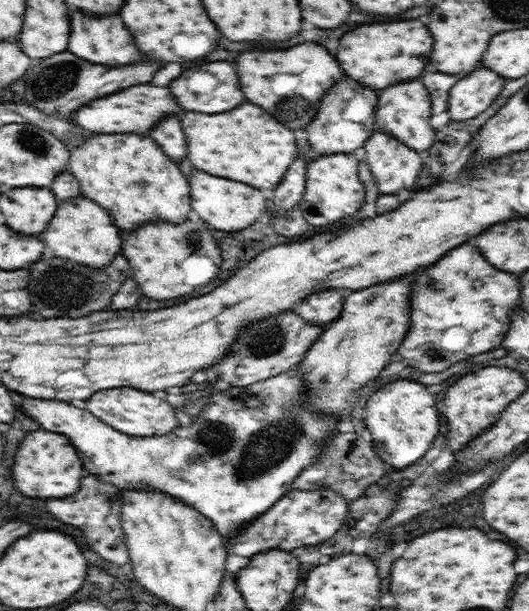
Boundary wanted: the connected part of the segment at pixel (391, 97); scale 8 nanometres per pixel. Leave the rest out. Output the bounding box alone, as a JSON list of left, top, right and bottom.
[376,80,436,153]

